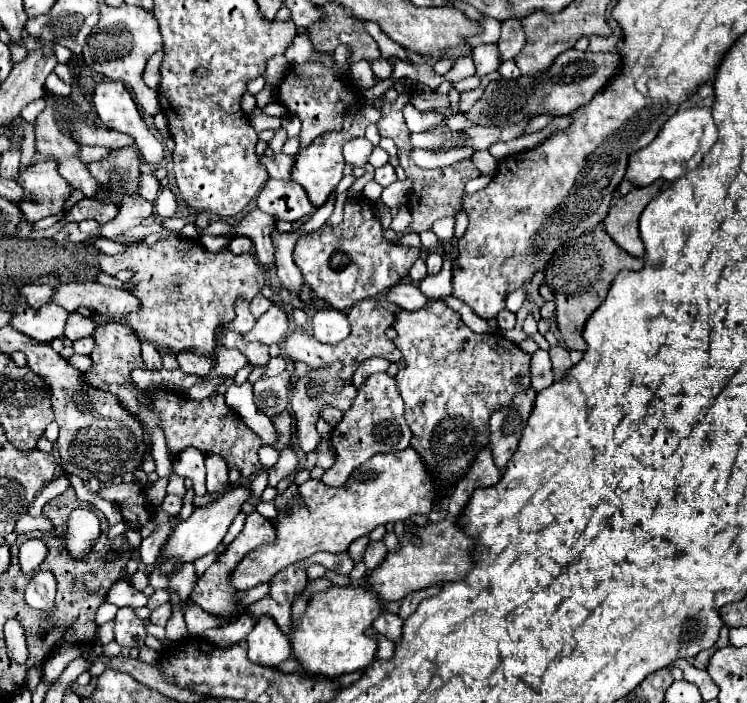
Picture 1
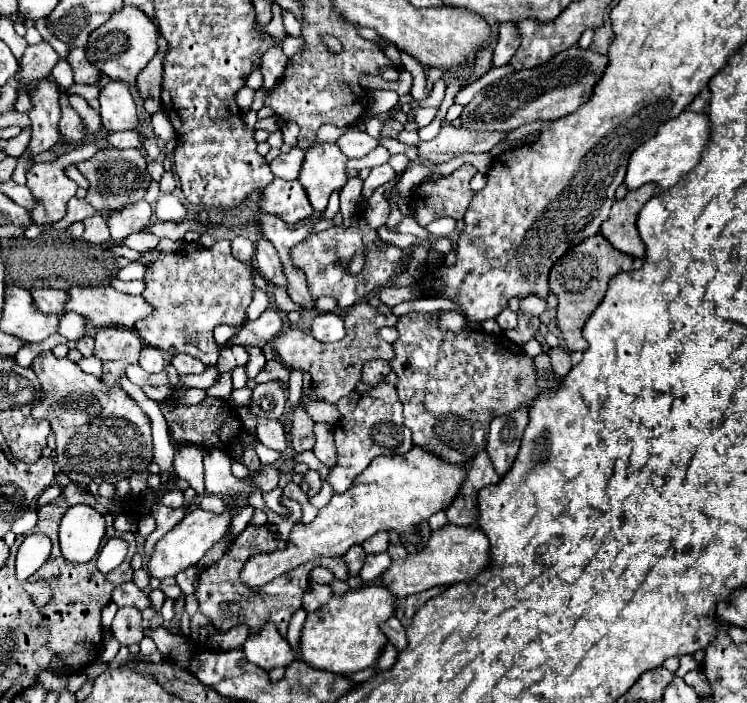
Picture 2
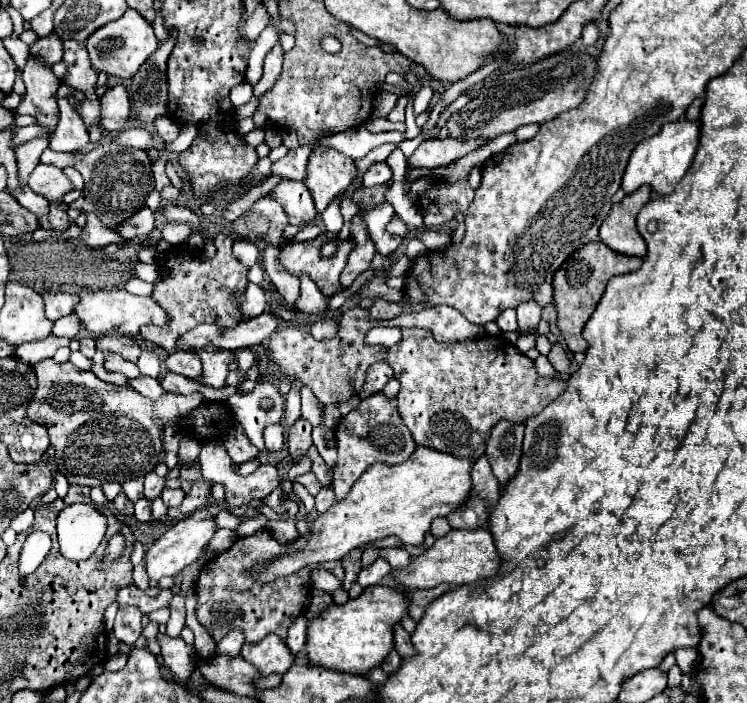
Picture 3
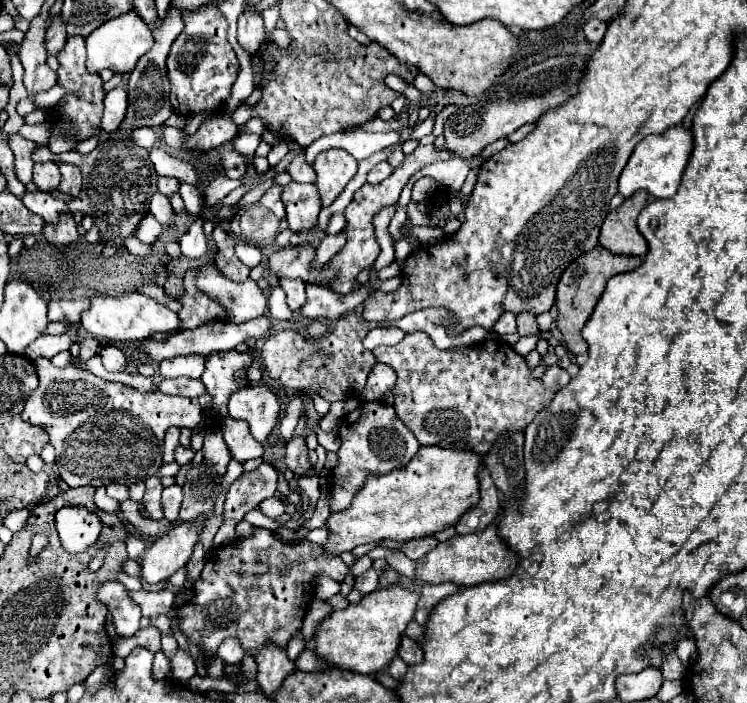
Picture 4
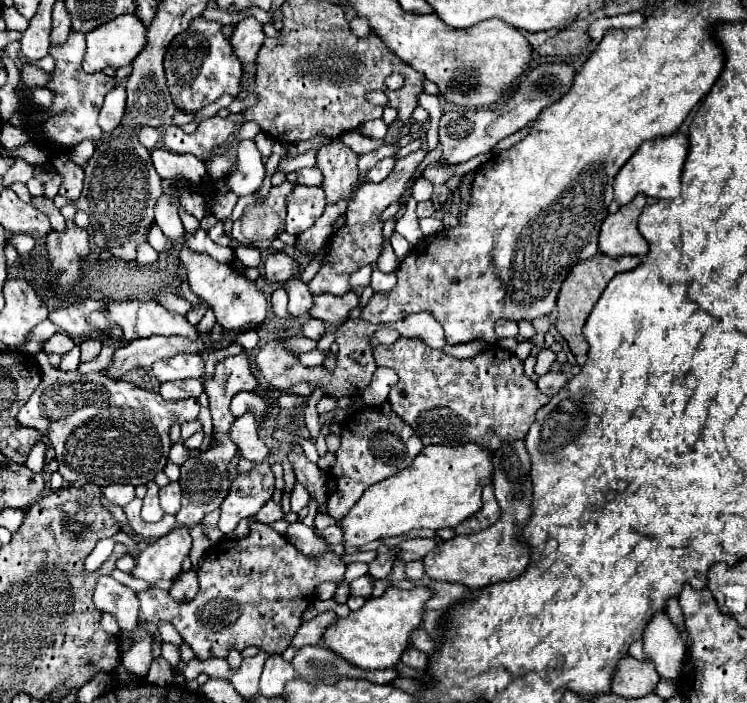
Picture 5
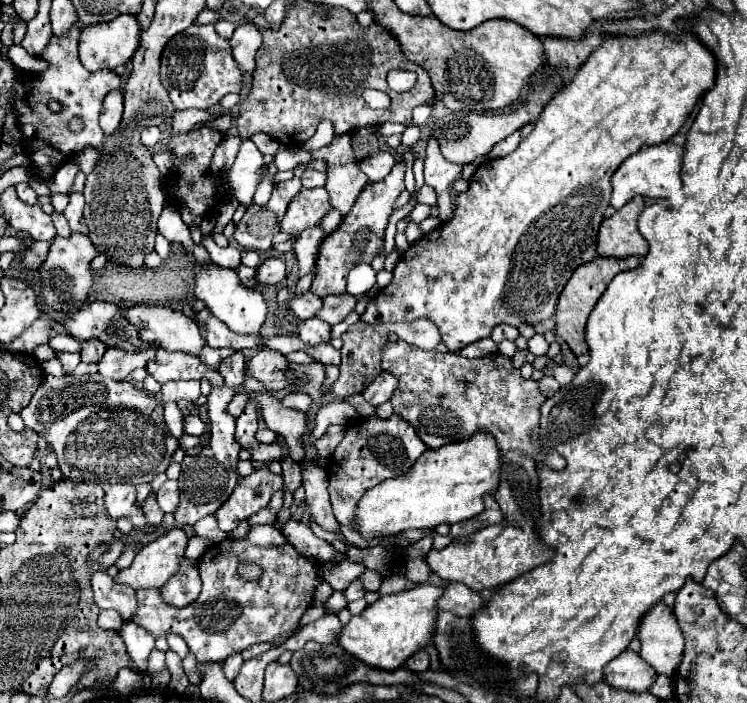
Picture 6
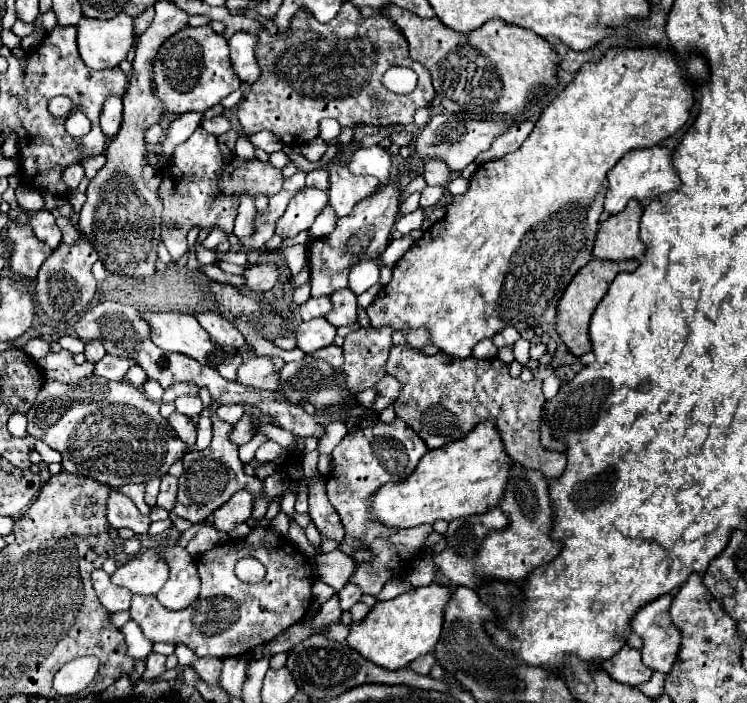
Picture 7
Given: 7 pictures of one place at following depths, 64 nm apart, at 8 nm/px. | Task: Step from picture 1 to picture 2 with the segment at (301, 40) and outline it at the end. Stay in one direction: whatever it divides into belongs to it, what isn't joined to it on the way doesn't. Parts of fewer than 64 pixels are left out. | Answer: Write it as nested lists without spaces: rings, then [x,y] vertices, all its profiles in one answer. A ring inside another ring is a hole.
[[[292,36],[284,38],[282,50],[284,50],[284,54],[286,54],[286,56],[294,56],[300,48],[302,48],[302,38],[292,38]]]

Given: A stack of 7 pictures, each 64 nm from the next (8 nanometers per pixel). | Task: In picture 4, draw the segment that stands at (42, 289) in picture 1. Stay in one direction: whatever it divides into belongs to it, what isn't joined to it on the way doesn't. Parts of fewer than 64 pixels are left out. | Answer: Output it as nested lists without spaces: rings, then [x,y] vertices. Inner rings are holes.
[[[88,298],[76,300],[52,300],[48,302],[48,320],[62,322],[68,326],[80,326],[80,314],[90,308]]]

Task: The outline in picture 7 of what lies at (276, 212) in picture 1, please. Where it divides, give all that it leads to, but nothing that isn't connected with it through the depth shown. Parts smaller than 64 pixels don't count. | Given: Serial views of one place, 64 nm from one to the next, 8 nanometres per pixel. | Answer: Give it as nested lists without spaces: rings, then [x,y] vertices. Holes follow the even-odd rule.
[[[316,188],[300,190],[294,200],[288,204],[284,216],[276,222],[276,234],[286,238],[294,238],[298,232],[308,230],[320,210],[328,204],[328,194]]]

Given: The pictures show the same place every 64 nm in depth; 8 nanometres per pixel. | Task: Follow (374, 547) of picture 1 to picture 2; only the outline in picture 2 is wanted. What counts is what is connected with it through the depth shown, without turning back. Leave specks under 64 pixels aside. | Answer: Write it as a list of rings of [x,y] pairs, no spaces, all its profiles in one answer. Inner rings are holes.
[[[384,552],[384,554],[376,554],[376,556],[366,556],[366,560],[364,560],[364,568],[360,570],[360,578],[362,578],[362,582],[364,584],[368,584],[368,582],[374,582],[374,580],[378,580],[384,572],[386,572],[386,568],[390,566],[390,556],[388,556],[388,552]]]

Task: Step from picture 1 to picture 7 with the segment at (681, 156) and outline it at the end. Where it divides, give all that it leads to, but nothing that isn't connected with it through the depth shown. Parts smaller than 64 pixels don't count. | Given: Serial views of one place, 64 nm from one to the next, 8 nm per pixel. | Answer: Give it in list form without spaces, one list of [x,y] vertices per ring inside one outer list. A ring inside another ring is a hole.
[[[652,146],[652,148],[640,148],[630,150],[626,156],[622,156],[616,166],[608,172],[608,192],[604,198],[604,212],[618,214],[624,210],[628,200],[646,200],[656,198],[658,194],[670,192],[680,186],[680,180],[672,166],[672,150],[664,146]]]

